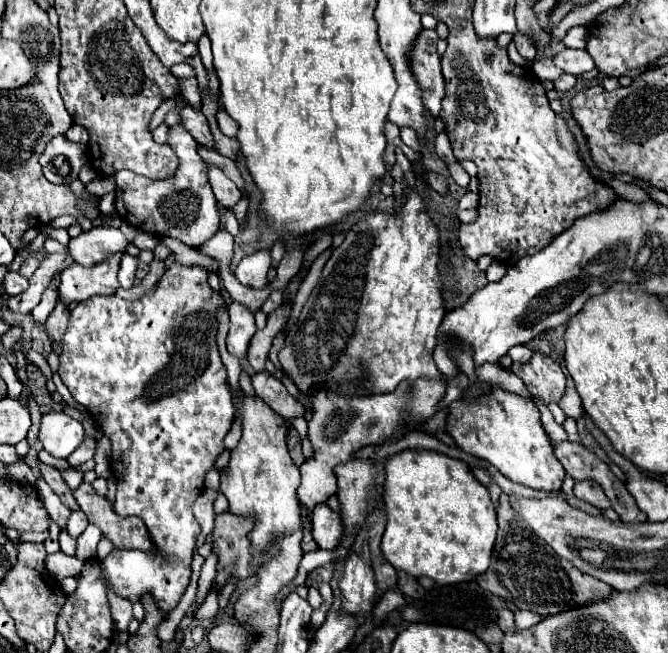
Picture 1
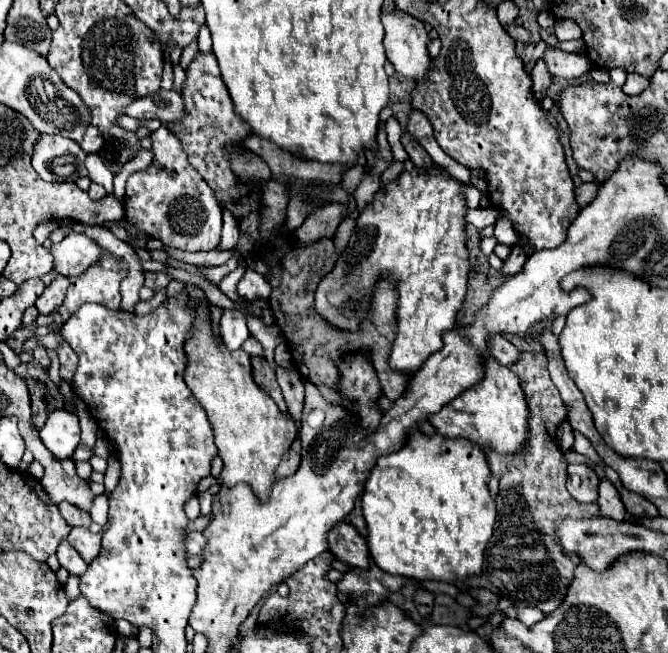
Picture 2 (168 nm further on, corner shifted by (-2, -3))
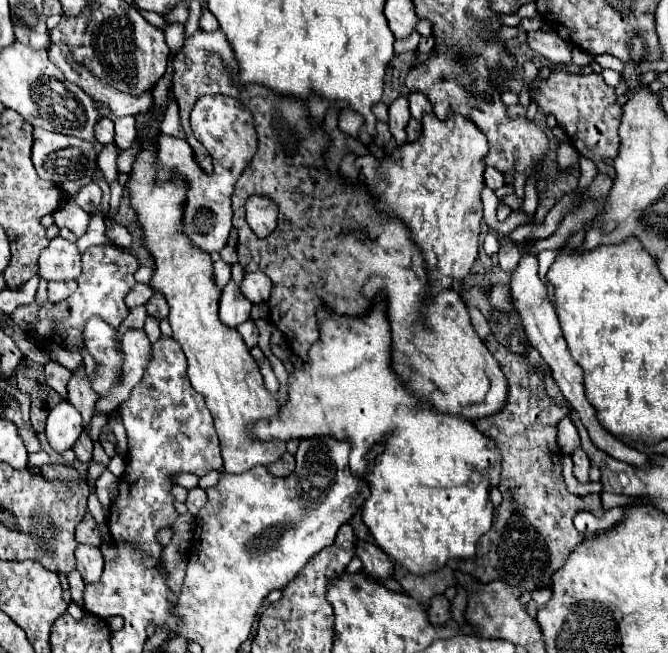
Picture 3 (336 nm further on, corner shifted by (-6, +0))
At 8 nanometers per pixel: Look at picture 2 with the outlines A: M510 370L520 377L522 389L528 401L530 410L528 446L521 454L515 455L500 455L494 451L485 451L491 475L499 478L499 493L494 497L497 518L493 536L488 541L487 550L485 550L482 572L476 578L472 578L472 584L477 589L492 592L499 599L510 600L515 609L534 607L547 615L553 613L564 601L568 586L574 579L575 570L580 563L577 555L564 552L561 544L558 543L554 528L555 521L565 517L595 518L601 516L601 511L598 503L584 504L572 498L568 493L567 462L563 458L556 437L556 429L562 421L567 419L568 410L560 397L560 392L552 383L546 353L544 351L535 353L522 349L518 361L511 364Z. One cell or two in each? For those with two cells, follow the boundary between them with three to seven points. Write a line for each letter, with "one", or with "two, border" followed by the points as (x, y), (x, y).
A: one

